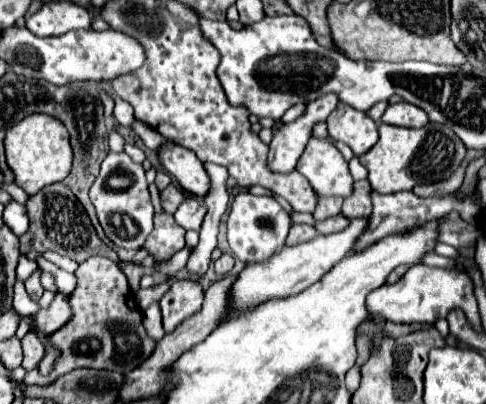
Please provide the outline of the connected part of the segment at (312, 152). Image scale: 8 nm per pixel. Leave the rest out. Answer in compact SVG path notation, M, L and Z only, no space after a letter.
M310 136L296 170L308 178L318 196L348 198L354 192L354 178L334 140Z

